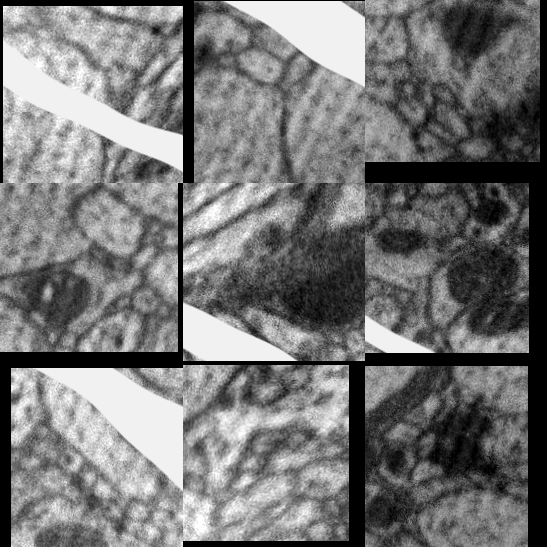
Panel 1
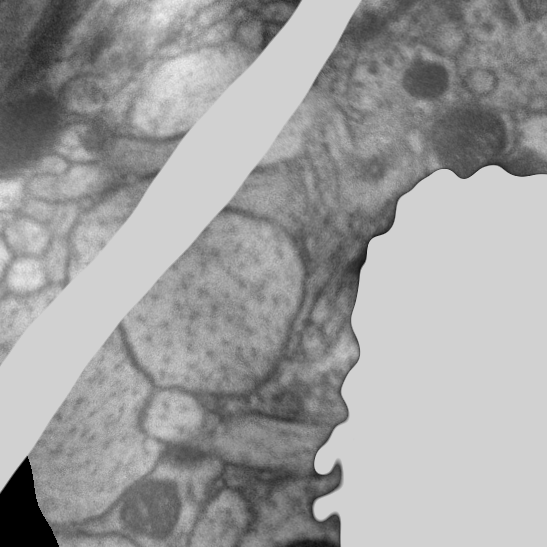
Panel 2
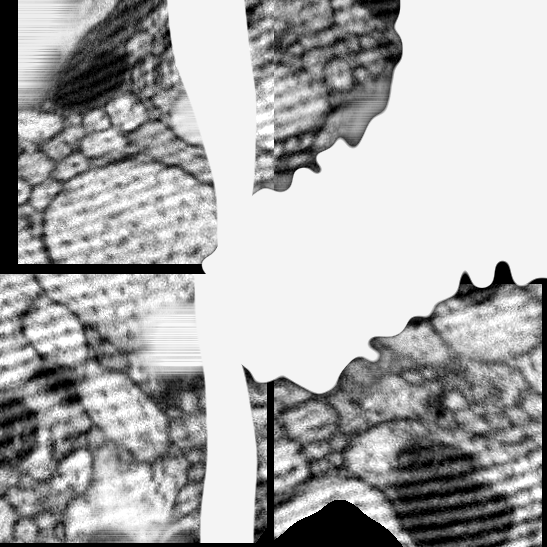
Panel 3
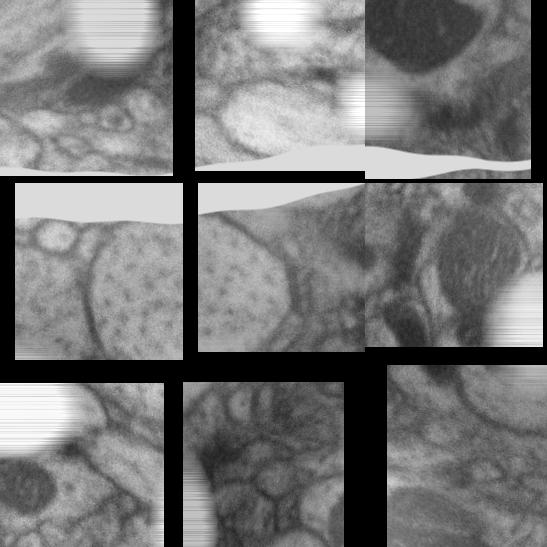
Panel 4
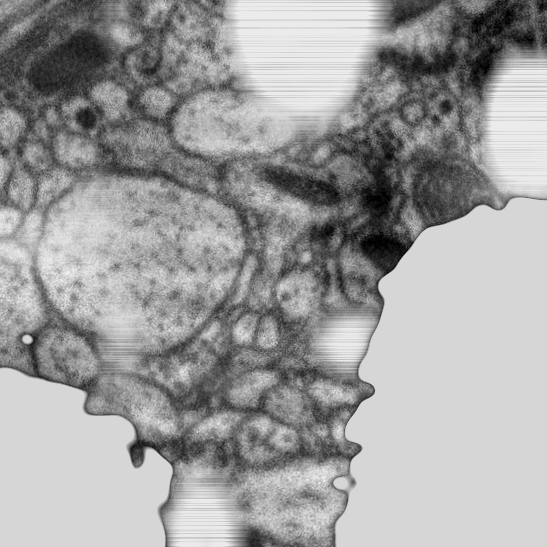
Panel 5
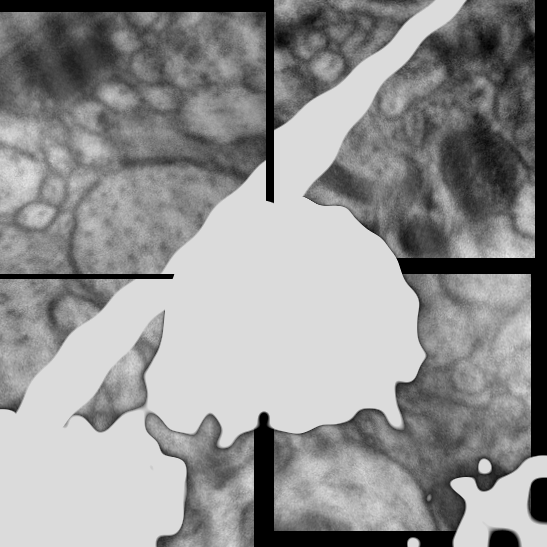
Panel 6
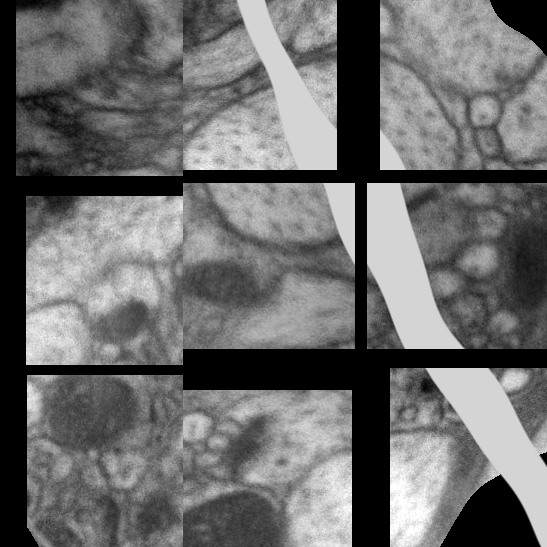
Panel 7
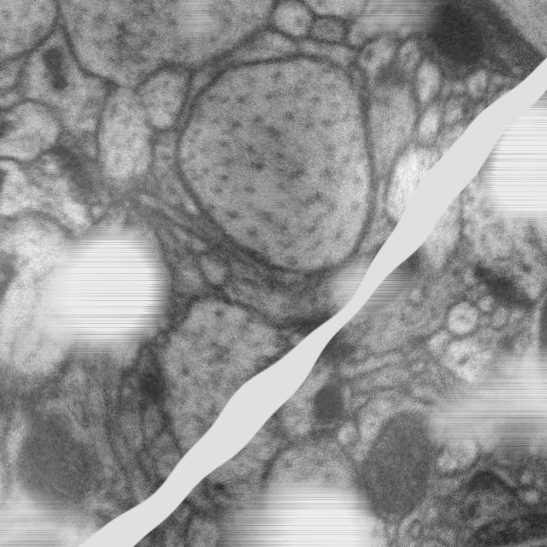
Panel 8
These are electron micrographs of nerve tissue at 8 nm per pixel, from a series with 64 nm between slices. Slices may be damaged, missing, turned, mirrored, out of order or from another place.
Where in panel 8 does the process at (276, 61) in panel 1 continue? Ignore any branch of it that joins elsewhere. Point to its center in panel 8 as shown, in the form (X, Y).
(290, 16)

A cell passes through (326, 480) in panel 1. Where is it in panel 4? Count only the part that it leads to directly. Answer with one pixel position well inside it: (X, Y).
(276, 478)

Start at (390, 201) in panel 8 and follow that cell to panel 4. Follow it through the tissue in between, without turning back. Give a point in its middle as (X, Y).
(277, 120)

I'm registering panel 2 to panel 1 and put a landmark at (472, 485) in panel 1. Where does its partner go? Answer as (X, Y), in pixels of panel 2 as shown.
(166, 59)

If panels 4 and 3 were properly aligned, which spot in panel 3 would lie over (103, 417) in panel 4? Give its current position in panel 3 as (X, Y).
(80, 338)

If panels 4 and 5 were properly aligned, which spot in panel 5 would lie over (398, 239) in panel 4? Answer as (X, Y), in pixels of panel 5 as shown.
(375, 185)

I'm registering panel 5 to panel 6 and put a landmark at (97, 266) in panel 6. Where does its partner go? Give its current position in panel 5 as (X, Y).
(63, 282)

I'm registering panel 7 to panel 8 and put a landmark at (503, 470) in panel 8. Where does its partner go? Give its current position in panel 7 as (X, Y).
(125, 521)

